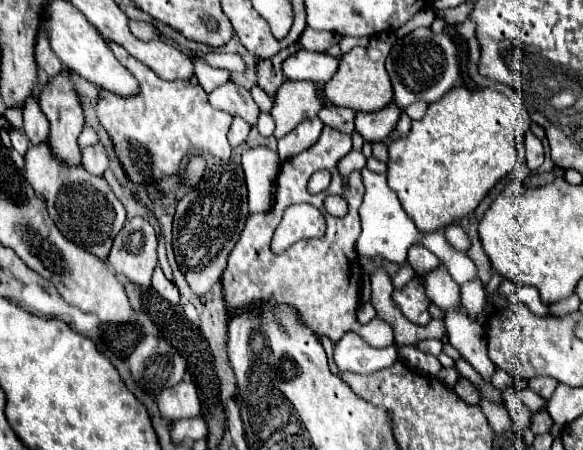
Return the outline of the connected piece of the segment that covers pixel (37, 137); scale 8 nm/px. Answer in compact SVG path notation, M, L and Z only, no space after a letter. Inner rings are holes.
M32 95L24 101L24 131L26 131L32 145L48 141L48 137L50 137L48 119L40 111L38 101Z

